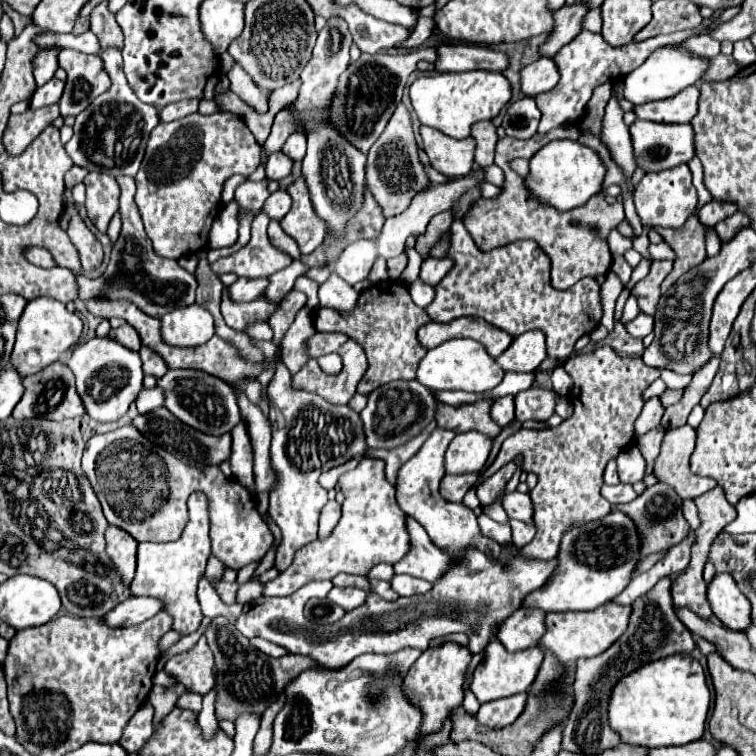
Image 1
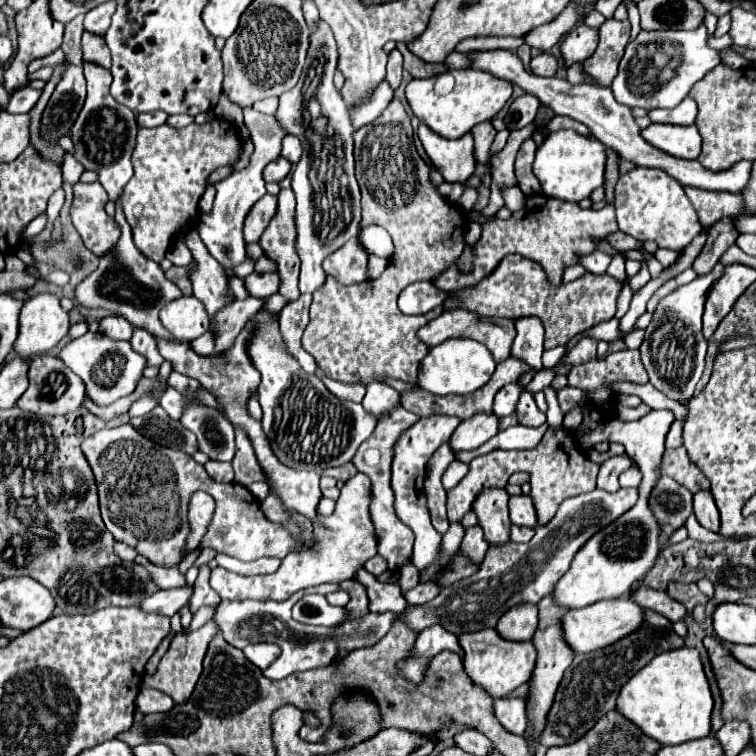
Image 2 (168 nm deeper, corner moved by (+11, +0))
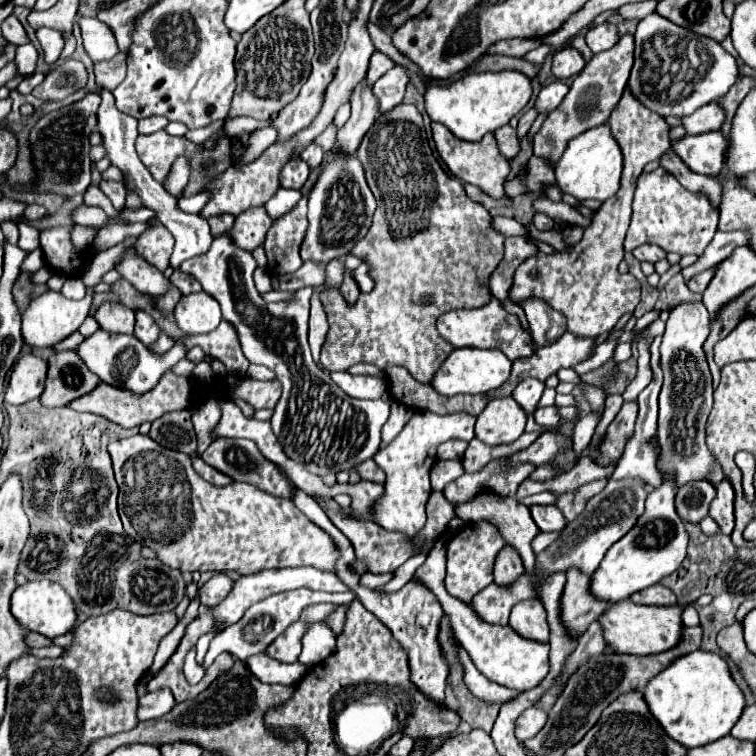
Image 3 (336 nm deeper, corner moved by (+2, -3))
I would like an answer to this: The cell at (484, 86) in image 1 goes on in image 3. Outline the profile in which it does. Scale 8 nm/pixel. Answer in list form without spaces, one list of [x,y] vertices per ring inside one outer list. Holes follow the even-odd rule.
[[[501,70],[501,72],[481,72],[465,76],[445,88],[429,86],[425,92],[425,110],[433,122],[447,126],[453,136],[479,142],[487,132],[495,132],[497,128],[509,124],[509,120],[529,102],[531,98],[531,82],[525,74],[517,70]]]

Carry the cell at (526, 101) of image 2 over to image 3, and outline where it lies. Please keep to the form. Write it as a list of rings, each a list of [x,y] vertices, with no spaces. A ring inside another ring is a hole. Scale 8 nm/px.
[[[551,82],[549,86],[543,86],[543,90],[539,92],[539,96],[535,100],[535,110],[539,110],[539,114],[549,114],[551,110],[555,110],[559,106],[559,102],[567,94],[567,90],[569,90],[569,86],[563,82]]]

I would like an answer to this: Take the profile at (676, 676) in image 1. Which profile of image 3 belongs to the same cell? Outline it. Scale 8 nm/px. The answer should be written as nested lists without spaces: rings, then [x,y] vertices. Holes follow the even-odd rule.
[[[705,650],[673,660],[669,668],[649,680],[643,698],[663,730],[685,748],[703,746],[727,736],[745,706],[745,698],[729,674],[727,662],[719,654]]]

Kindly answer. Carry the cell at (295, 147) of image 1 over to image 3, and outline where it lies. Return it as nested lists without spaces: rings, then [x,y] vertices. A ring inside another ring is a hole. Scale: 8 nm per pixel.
[[[309,144],[309,148],[305,148],[305,152],[301,152],[299,156],[301,160],[305,160],[309,164],[309,168],[317,168],[321,164],[321,158],[323,158],[323,150],[317,146],[317,144]]]

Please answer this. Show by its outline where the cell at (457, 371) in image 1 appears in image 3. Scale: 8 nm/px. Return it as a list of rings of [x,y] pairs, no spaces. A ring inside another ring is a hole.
[[[457,348],[453,350],[439,372],[433,376],[431,386],[443,394],[443,396],[453,396],[453,394],[485,394],[489,390],[499,388],[511,372],[511,362],[501,350],[479,350],[479,348]]]

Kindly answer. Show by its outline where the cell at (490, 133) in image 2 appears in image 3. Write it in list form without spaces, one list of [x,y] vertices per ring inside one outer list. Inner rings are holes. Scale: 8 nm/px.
[[[501,126],[499,130],[495,130],[495,140],[497,140],[499,152],[505,158],[513,158],[519,152],[519,140],[511,126]]]

